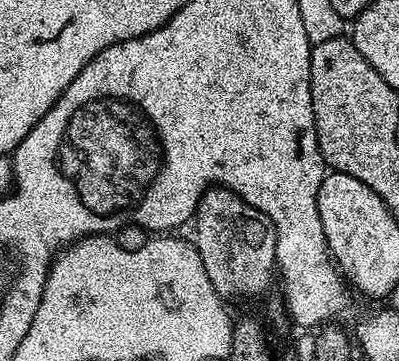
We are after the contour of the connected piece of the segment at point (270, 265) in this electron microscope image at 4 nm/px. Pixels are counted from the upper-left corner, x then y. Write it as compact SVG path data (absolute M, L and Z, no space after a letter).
M210 187L197 204L196 225L195 244L199 259L203 259L203 271L207 271L207 279L211 279L211 287L222 301L249 301L268 291L269 280L275 277L277 236L263 211L251 207L230 189Z

